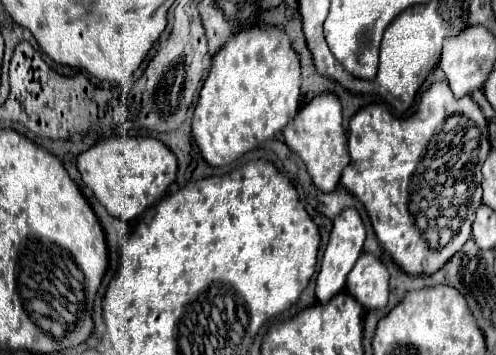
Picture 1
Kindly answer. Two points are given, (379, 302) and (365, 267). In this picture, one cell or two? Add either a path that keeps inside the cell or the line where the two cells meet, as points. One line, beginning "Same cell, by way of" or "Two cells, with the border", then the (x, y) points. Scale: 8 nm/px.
Same cell, by way of (380, 283)

